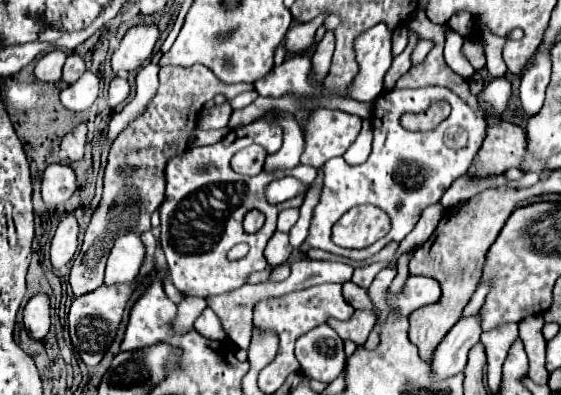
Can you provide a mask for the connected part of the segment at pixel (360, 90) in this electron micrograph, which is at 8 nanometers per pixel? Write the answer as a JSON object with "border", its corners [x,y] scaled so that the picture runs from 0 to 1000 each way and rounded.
{"border":[[[672,61],[633,101],[633,137],[640,187],[626,213],[622,243],[629,253],[668,253],[683,233],[683,192],[697,167],[697,81]]]}

